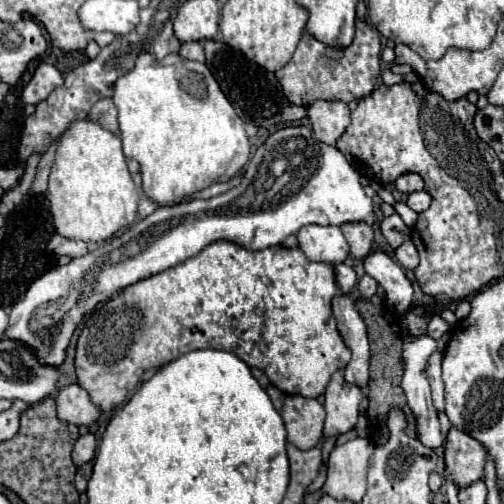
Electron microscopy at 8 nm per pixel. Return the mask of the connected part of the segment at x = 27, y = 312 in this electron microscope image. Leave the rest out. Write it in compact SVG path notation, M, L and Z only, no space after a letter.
M309 127L279 129L277 133L269 135L269 139L255 151L253 159L247 163L241 185L211 199L193 199L173 207L159 207L149 217L131 225L123 235L113 237L109 243L99 245L95 251L89 251L87 255L77 257L67 265L53 267L51 271L35 279L29 285L25 297L11 307L5 337L23 343L31 351L35 351L39 363L59 367L65 361L73 331L81 323L83 315L95 309L97 303L115 297L127 285L133 285L141 279L163 273L169 267L183 263L185 259L197 255L203 247L215 241L231 241L249 251L261 251L273 245L281 245L285 237L295 235L301 227L311 223L345 225L353 221L367 221L369 225L373 225L373 221L377 219L373 211L373 201L365 195L359 177L361 175L349 165L343 153L337 147L329 147L319 141Z

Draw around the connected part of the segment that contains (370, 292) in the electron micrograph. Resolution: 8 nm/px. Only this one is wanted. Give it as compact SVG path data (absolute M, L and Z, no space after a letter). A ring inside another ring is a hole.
M363 275L363 277L359 279L357 287L359 287L359 291L361 291L361 295L363 295L365 299L371 299L371 297L377 293L377 281L375 281L371 275Z

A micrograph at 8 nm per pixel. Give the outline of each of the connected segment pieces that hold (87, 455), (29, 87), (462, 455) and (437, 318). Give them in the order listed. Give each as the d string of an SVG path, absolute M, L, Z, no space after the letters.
M91 433L81 435L81 437L77 439L75 447L73 447L73 463L75 463L77 467L81 467L83 463L93 461L93 457L95 457L95 447L97 447L97 441L95 441L95 437L93 437Z
M41 63L33 75L33 79L25 85L23 93L21 93L21 101L23 103L41 103L43 99L47 99L47 95L55 89L63 85L63 75L59 73L59 69L55 65L49 63Z
M451 427L445 443L445 467L457 487L469 487L483 479L487 453L479 441Z
M433 315L431 323L429 323L429 327L427 327L427 333L429 333L433 339L439 339L447 329L449 329L447 321L443 321L441 315Z

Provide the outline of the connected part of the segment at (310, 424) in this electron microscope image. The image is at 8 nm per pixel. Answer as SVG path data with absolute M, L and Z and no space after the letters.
M287 395L281 417L287 427L287 441L299 449L311 449L323 433L325 409L317 399Z

